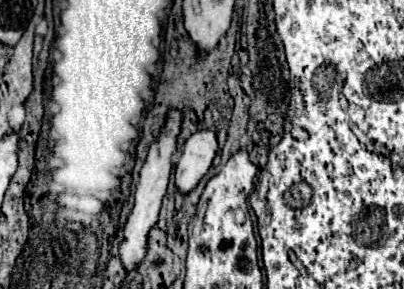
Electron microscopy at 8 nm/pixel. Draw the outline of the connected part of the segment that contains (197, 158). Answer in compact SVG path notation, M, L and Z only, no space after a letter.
M196 131L188 137L174 169L174 183L182 195L188 195L208 173L216 149L218 143L212 131Z

